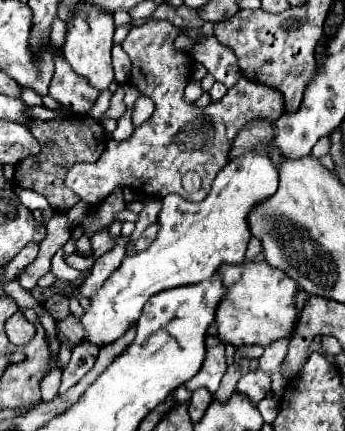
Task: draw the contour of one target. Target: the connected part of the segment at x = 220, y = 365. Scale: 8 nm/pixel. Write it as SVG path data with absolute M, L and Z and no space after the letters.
M208 336L206 346L208 346L206 360L204 360L204 366L200 368L200 374L196 374L196 378L192 378L188 384L184 384L188 390L208 388L210 392L216 392L220 386L220 380L228 368L224 344L216 336Z

